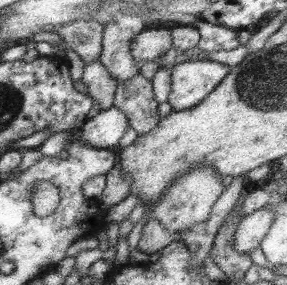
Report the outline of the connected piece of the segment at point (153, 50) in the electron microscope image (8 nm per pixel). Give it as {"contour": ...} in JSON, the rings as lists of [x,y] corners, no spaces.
{"contour":[[[164,26],[147,28],[136,37],[131,45],[135,61],[154,61],[163,57],[173,47],[173,33]]]}

